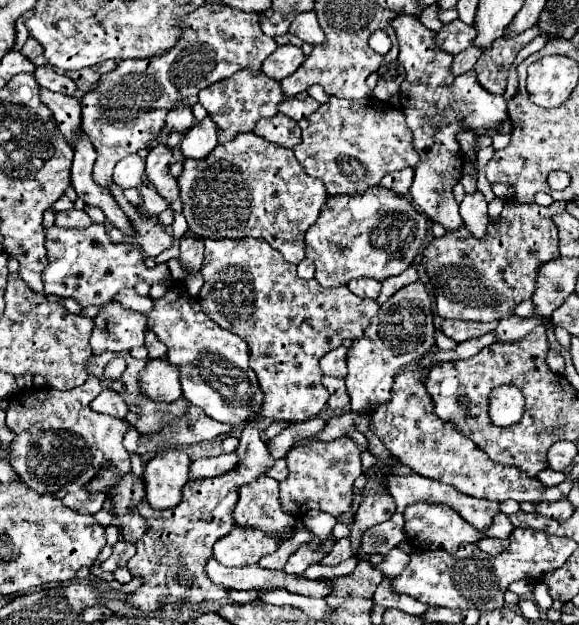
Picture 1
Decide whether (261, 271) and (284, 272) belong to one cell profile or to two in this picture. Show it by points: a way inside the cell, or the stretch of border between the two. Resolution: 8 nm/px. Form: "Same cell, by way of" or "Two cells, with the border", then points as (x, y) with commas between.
Same cell, by way of (273, 266)

